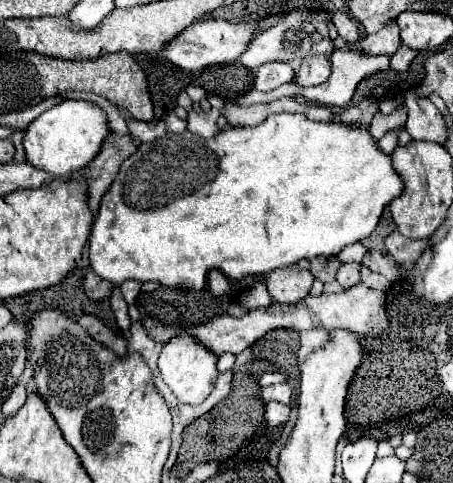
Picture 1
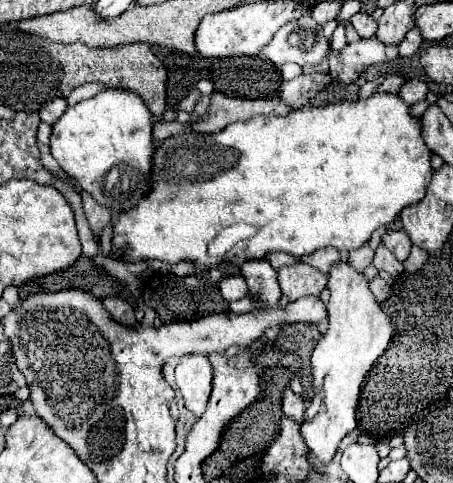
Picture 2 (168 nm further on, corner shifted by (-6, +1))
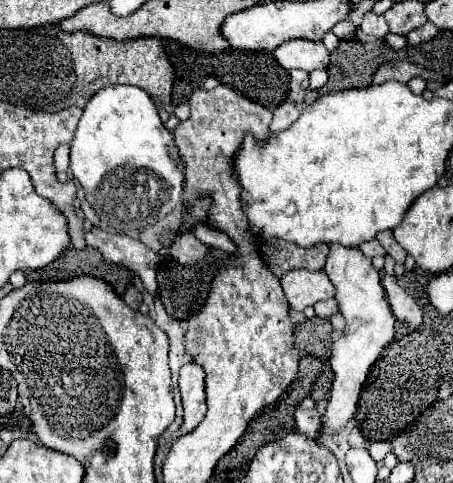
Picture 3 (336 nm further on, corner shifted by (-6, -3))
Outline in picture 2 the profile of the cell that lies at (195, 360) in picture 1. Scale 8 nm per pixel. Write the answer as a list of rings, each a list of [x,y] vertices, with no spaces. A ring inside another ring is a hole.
[[[184,356],[180,360],[180,364],[176,366],[176,386],[180,388],[182,396],[184,396],[184,404],[190,412],[194,412],[196,416],[202,416],[208,404],[208,396],[212,392],[212,364],[208,360],[208,356]]]

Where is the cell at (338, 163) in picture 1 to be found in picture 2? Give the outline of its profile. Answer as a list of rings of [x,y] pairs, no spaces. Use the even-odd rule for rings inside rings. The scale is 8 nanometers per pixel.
[[[374,94],[364,102],[362,100],[336,102],[336,104],[326,104],[322,108],[306,106],[286,116],[274,116],[274,114],[254,116],[248,122],[234,122],[226,126],[222,132],[214,132],[214,134],[190,132],[182,136],[170,136],[162,140],[154,150],[150,190],[136,206],[120,212],[118,220],[112,224],[112,252],[124,264],[136,264],[140,260],[162,260],[166,264],[190,262],[198,270],[208,270],[223,261],[240,266],[248,260],[264,260],[272,252],[288,252],[292,256],[306,256],[322,248],[336,248],[340,252],[350,252],[366,244],[376,230],[388,226],[408,204],[416,204],[424,198],[432,176],[430,154],[432,152],[428,150],[428,146],[420,136],[420,120],[410,118],[408,106],[396,94]]]

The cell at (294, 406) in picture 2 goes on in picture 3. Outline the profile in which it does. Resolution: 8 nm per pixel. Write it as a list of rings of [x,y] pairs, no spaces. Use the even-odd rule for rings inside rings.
[[[296,408],[296,426],[298,432],[310,436],[310,438],[318,438],[320,436],[320,428],[322,428],[322,418],[318,420],[318,412],[316,410],[306,410],[306,408]]]

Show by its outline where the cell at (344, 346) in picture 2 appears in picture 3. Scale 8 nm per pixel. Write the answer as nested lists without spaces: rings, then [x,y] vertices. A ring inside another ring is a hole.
[[[330,244],[330,252],[326,258],[324,272],[336,286],[336,300],[340,304],[340,312],[346,318],[346,330],[340,340],[332,344],[332,370],[336,374],[332,390],[330,390],[330,404],[322,420],[322,434],[334,434],[344,428],[344,424],[354,416],[356,402],[360,396],[360,388],[380,356],[382,348],[394,338],[394,314],[386,300],[386,292],[380,280],[378,270],[372,266],[360,248],[346,248],[342,244]]]

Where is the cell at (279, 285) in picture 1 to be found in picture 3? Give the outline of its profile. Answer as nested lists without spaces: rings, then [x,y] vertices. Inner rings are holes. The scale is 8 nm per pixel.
[[[290,270],[280,280],[292,310],[304,310],[306,306],[314,306],[320,300],[332,298],[336,292],[324,270]]]

